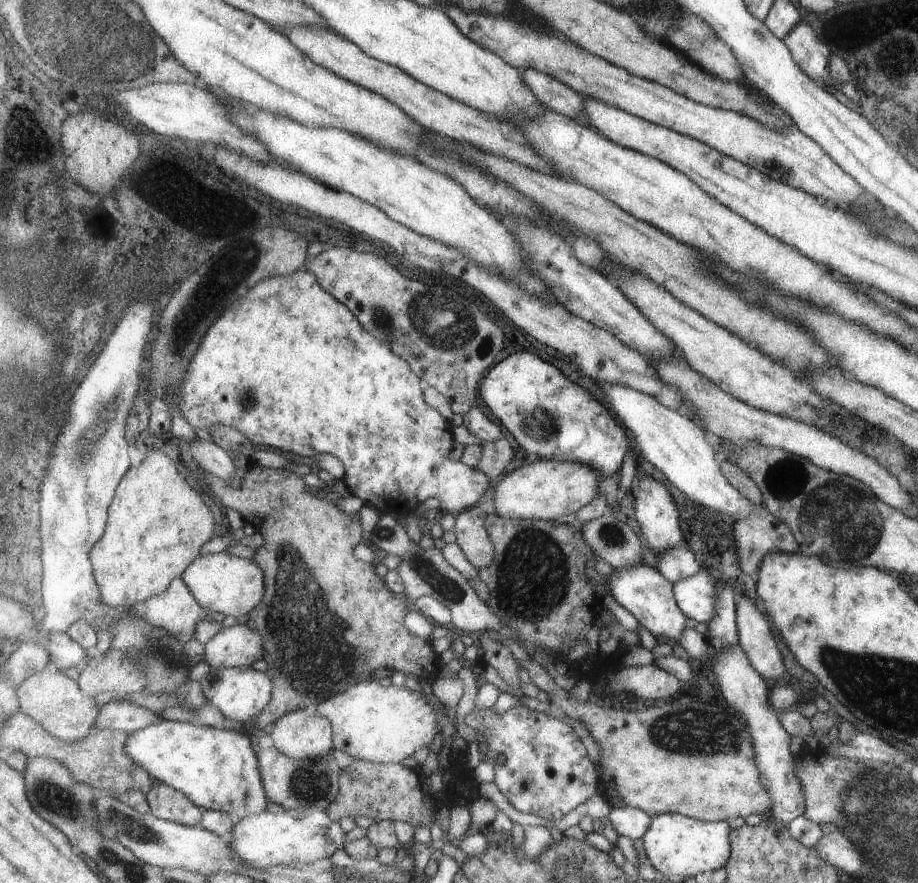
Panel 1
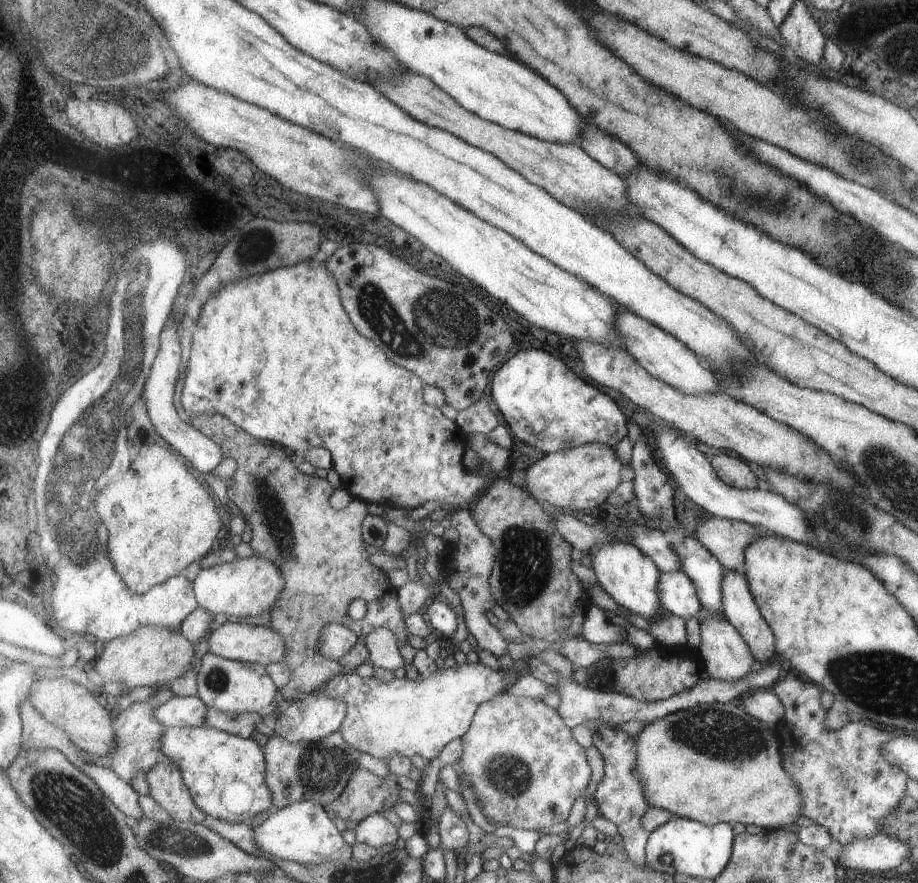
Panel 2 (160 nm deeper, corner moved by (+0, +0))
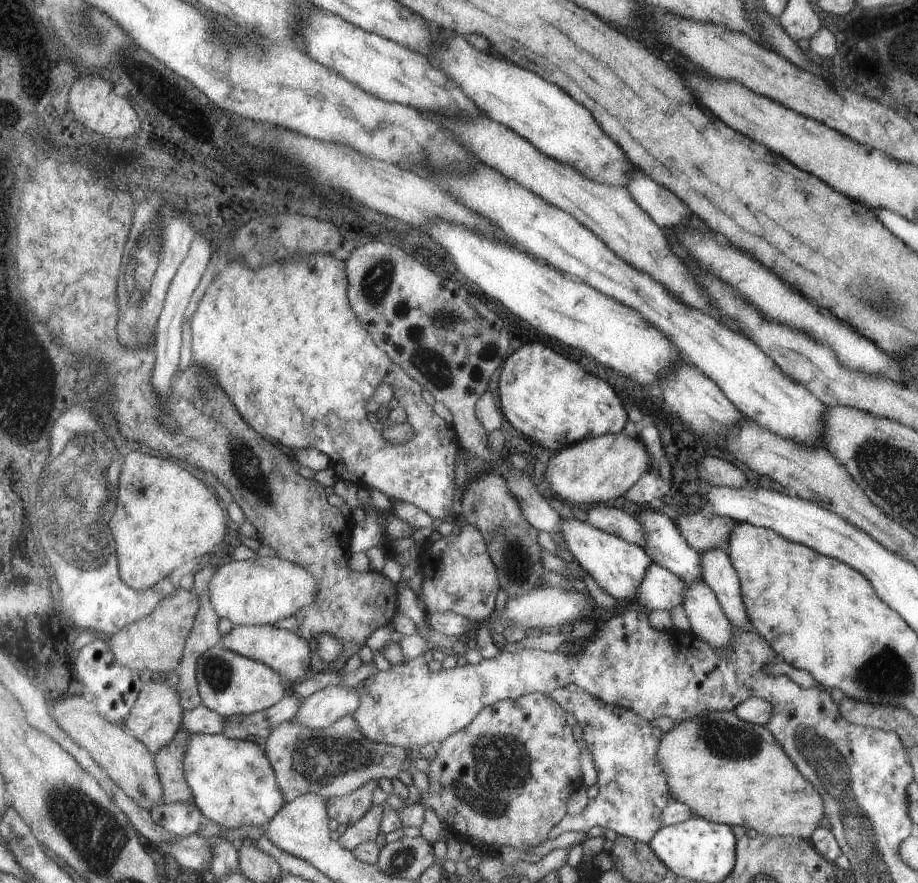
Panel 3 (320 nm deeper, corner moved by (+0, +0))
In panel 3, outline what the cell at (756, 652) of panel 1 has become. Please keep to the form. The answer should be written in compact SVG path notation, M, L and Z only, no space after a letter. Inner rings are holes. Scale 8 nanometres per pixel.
M713 547L703 551L699 555L702 581L713 591L727 620L730 620L732 626L751 631L745 603L742 601L741 583L739 582L738 574L735 572L734 567L731 566L729 554L727 554L723 547Z

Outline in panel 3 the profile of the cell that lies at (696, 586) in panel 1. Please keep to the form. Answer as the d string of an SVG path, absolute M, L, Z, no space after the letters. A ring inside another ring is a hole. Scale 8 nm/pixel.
M653 562L640 584L636 600L651 611L668 610L682 604L684 582Z

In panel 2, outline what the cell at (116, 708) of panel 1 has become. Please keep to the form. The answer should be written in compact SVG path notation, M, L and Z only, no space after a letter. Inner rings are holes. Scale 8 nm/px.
M197 694L192 697L175 695L156 711L156 719L166 727L205 727L210 708Z

